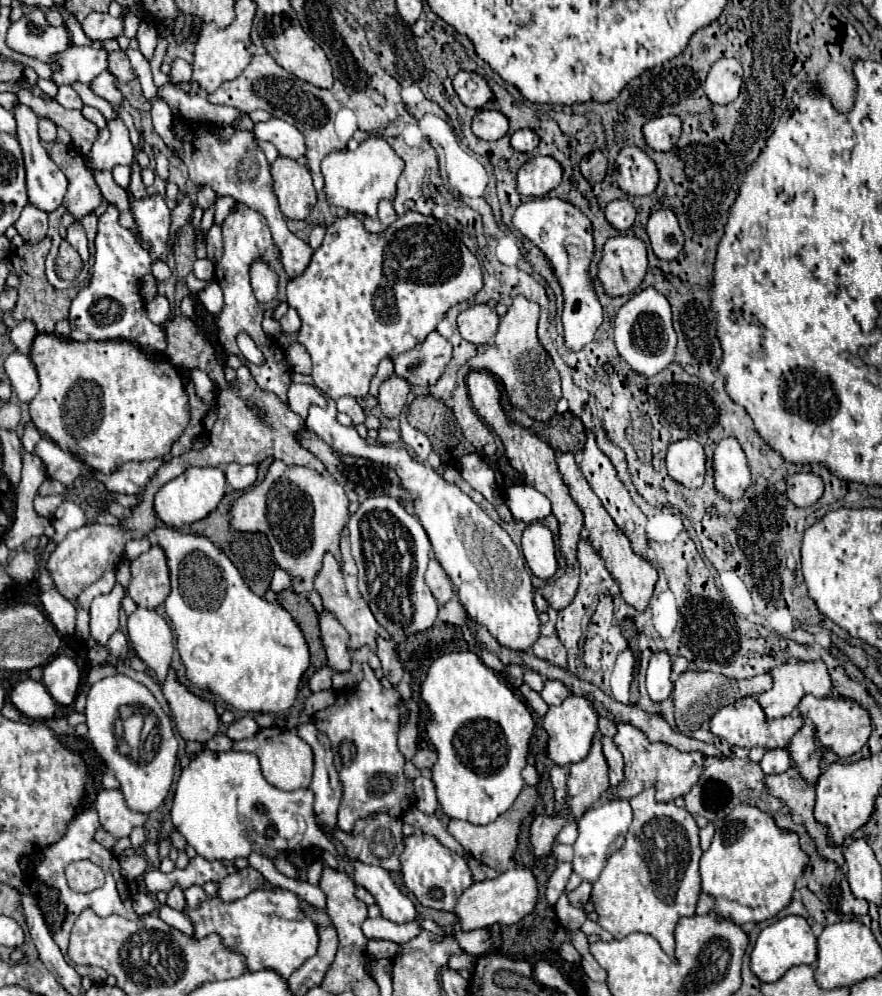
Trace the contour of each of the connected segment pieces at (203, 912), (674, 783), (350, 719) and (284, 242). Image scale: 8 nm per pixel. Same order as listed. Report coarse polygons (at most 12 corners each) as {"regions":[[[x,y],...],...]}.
{"regions":[[[259,888],[185,908],[245,968],[287,980],[317,954],[297,894]],[[617,724],[623,782],[609,788],[629,800],[655,788],[673,802],[695,786],[703,754],[653,744],[631,724]],[[369,664],[313,716],[343,786],[337,828],[415,802],[399,692]],[[205,124],[181,138],[197,186],[265,216],[289,280],[313,250],[287,230],[253,132]]]}

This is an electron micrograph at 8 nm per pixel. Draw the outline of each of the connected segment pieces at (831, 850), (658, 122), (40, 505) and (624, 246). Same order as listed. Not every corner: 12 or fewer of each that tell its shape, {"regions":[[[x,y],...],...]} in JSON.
{"regions":[[[795,768],[763,778],[771,796],[803,824],[823,860],[843,866],[839,846],[827,844],[827,830],[811,810],[815,788]],[[679,116],[643,124],[643,138],[657,152],[671,150],[681,136]],[[37,493],[34,508],[51,518],[66,493],[42,497]],[[619,234],[605,242],[597,278],[607,296],[635,292],[647,250]]]}

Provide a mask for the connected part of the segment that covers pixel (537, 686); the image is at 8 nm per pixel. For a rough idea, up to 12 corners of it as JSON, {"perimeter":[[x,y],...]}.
{"perimeter":[[524,671],[523,681],[538,693],[544,687],[541,676]]}

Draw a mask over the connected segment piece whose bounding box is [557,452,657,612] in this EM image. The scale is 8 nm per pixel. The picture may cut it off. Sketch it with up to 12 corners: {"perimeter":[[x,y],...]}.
{"perimeter":[[571,452],[557,466],[621,598],[643,612],[657,570],[587,486]]}

